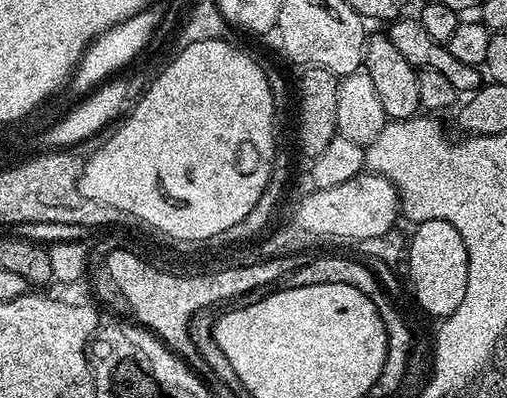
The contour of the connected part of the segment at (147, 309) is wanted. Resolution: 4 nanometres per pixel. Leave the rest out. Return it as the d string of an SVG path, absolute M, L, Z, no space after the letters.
M115 246L111 251L111 271L120 287L130 301L130 315L142 327L152 331L172 352L183 357L187 364L202 378L210 381L211 372L207 369L207 360L195 349L191 336L187 333L187 323L191 320L191 312L199 312L202 308L211 308L222 300L231 300L234 296L246 297L249 290L266 289L266 284L274 285L285 274L297 270L297 266L305 266L306 255L291 252L283 257L261 261L259 264L241 266L240 268L223 269L220 272L199 274L199 276L174 276L171 272L158 272L151 264L146 264L135 252L130 252L127 246Z

